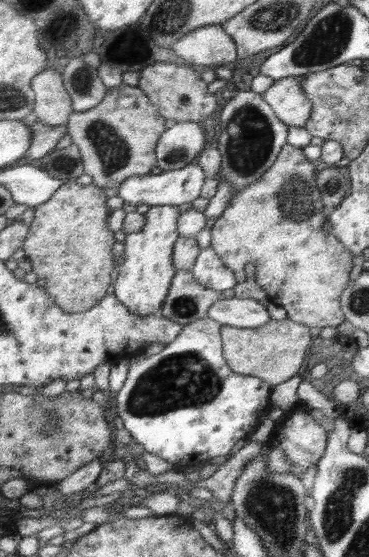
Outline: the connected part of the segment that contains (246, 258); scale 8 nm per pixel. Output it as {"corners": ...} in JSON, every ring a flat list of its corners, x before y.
{"corners":[[285,144,273,165,259,179,243,189,238,189,231,196,225,211,211,223,210,246,219,259,233,271,237,284,247,279,245,274,247,263,255,265,255,282,267,292,271,303,286,309,289,319,303,323,307,327,336,327,346,321,339,301,349,281,353,255,345,251,344,243,339,243,331,232,329,235,321,235,325,219,312,218,314,210,312,191,297,191,297,195,285,195,285,215,289,215,289,219,307,219,307,221,287,221,279,219,277,215,279,203,275,201,275,195,281,189,281,185,285,185,293,175,301,175,303,179,315,179,313,171,315,171,313,163,305,157,301,148]]}

